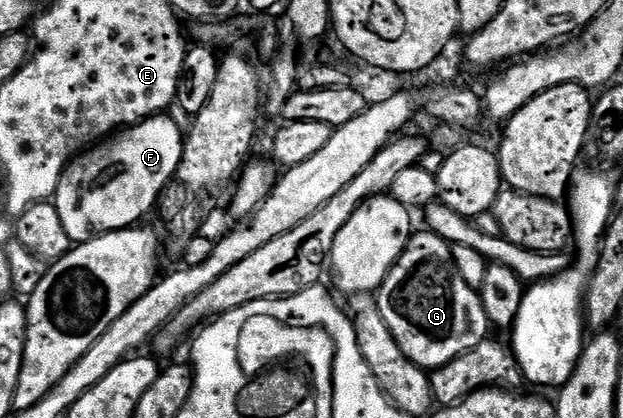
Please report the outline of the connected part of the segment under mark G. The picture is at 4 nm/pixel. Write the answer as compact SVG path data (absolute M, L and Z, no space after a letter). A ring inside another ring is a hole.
M431 232L413 233L408 239L406 248L401 252L395 266L388 272L388 279L380 285L375 295L375 309L379 310L382 320L392 330L394 340L406 352L406 356L416 366L429 372L450 364L455 358L475 350L485 341L486 335L480 327L485 321L484 303L481 295L472 290L462 280L458 268L454 264L452 243L442 240L442 236Z

